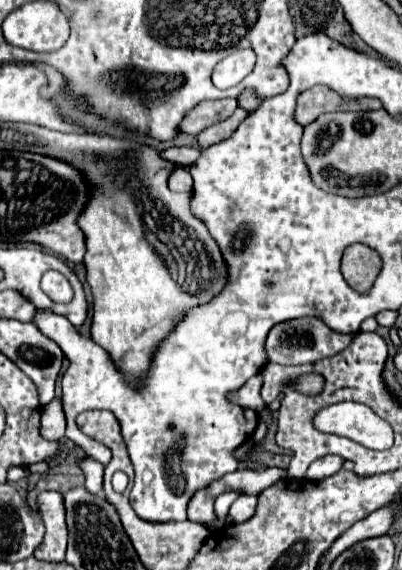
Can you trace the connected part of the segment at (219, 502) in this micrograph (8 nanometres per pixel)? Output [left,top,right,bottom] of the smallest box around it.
[204,491,240,531]

